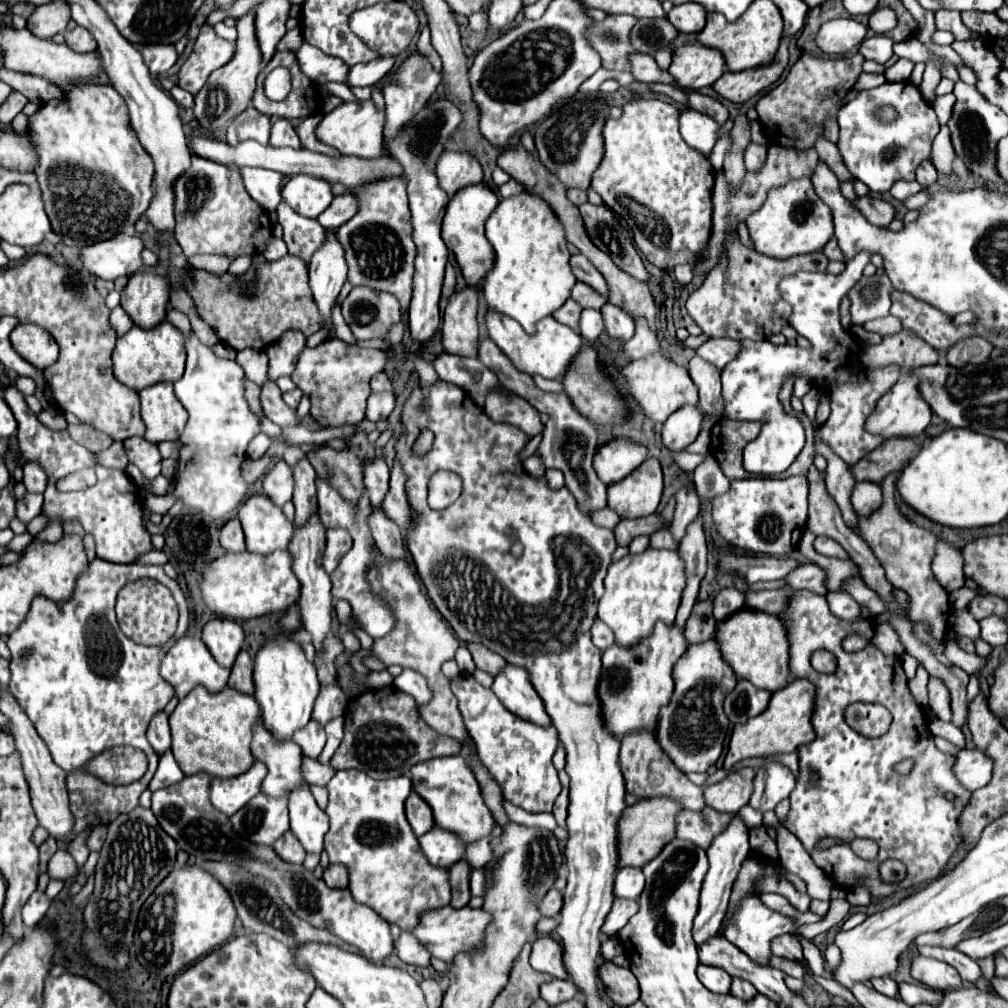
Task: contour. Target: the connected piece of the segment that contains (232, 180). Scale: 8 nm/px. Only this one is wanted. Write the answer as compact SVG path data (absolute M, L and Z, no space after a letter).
M192 155L190 173L186 171L174 185L176 193L176 241L180 243L186 257L192 255L220 255L228 259L236 259L240 255L256 255L262 253L272 237L272 221L256 205L256 201L248 195L242 183L242 175L238 169L230 169L226 165L208 161L204 157Z

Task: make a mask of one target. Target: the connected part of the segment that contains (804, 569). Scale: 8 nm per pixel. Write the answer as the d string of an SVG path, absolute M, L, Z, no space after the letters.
M806 563L802 567L798 567L796 571L792 571L786 577L786 583L792 589L806 589L818 595L826 595L826 571L820 565L814 563Z

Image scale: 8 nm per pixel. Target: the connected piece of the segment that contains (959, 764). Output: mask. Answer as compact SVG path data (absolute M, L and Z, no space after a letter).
M964 749L958 753L956 757L956 777L960 779L960 783L970 789L976 791L980 787L984 787L990 781L992 775L992 759L984 755L984 751L978 749Z

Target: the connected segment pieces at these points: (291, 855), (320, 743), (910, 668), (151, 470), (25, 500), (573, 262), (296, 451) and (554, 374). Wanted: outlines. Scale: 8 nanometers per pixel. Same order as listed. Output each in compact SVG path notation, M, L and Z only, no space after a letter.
M286 831L286 835L282 835L282 839L278 839L278 843L274 843L274 849L288 863L302 863L306 857L304 847L298 843L298 839L292 831Z
M310 719L310 723L306 727L302 727L302 731L294 733L294 743L298 743L302 747L304 755L316 759L326 743L324 727L318 727L318 723L314 723L314 719Z
M904 653L904 655L901 656L901 661L902 661L903 670L908 680L914 678L918 667L917 660L911 657L910 655Z
M130 437L124 439L124 451L130 463L134 463L148 479L154 479L160 475L160 451L154 443L146 441L144 437Z
M26 493L22 499L16 501L16 515L24 523L32 521L36 515L40 515L40 511L42 511L42 495Z
M580 253L580 255L574 255L574 257L570 259L570 267L572 267L572 273L574 273L574 277L576 277L578 281L582 281L582 283L594 287L594 289L596 289L598 293L602 293L602 295L608 293L606 281L604 281L602 273L600 273L582 253Z
M288 445L288 447L284 449L284 453L282 453L282 459L284 459L290 467L294 467L300 459L306 459L306 453L304 453L300 447L296 447L296 445Z
M486 311L486 327L490 339L510 357L518 371L524 371L528 375L542 375L546 379L560 379L568 369L572 357L582 347L582 337L574 329L558 323L554 317L540 319L536 333L526 335L526 331L522 331L522 327L514 323L514 319L506 319L504 315L490 315L490 311Z

